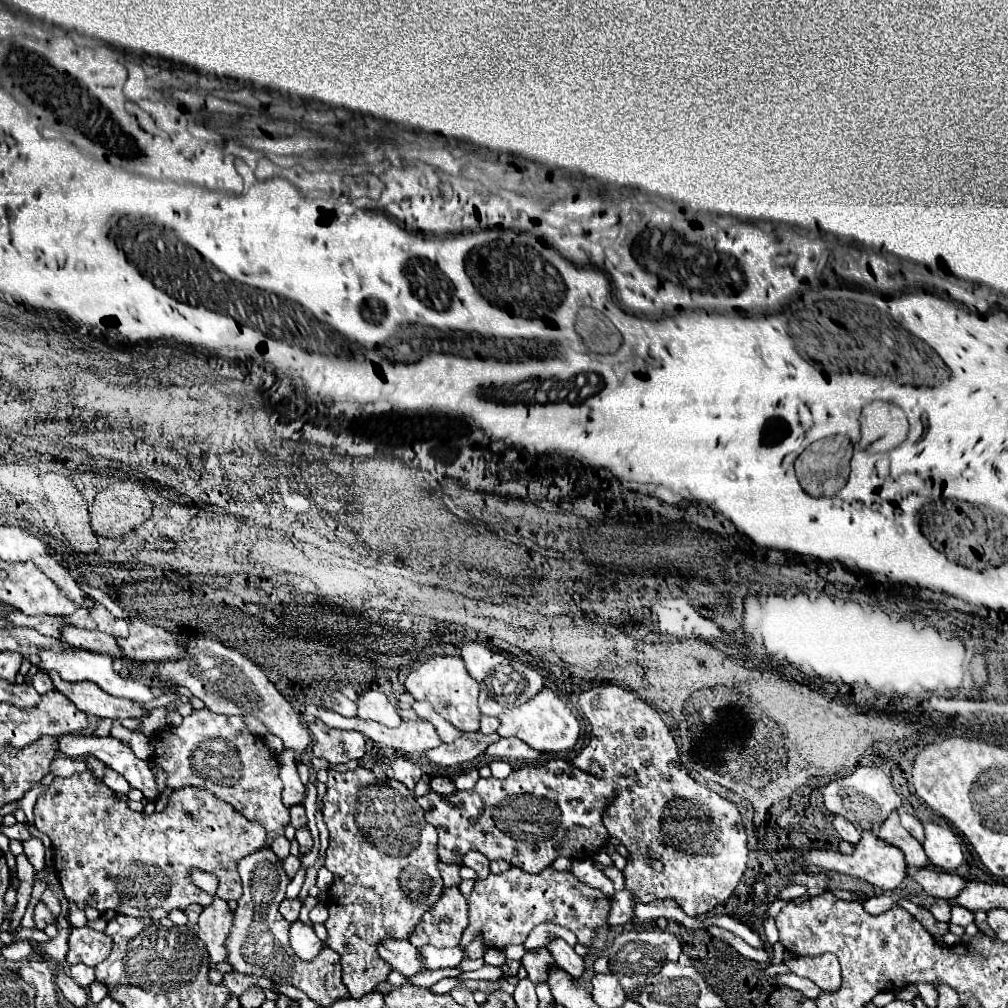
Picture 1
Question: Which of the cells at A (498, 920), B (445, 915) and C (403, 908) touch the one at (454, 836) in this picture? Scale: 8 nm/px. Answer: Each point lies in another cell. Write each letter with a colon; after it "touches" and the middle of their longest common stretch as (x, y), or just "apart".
A: touches (528, 871)
B: apart
C: touches (431, 825)

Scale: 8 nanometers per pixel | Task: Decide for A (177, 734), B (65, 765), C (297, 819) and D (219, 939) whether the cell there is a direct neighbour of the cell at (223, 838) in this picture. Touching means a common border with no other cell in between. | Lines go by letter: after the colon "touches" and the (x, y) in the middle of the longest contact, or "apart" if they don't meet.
A: touches (226, 802)
B: touches (70, 775)
C: apart
D: touches (221, 898)

